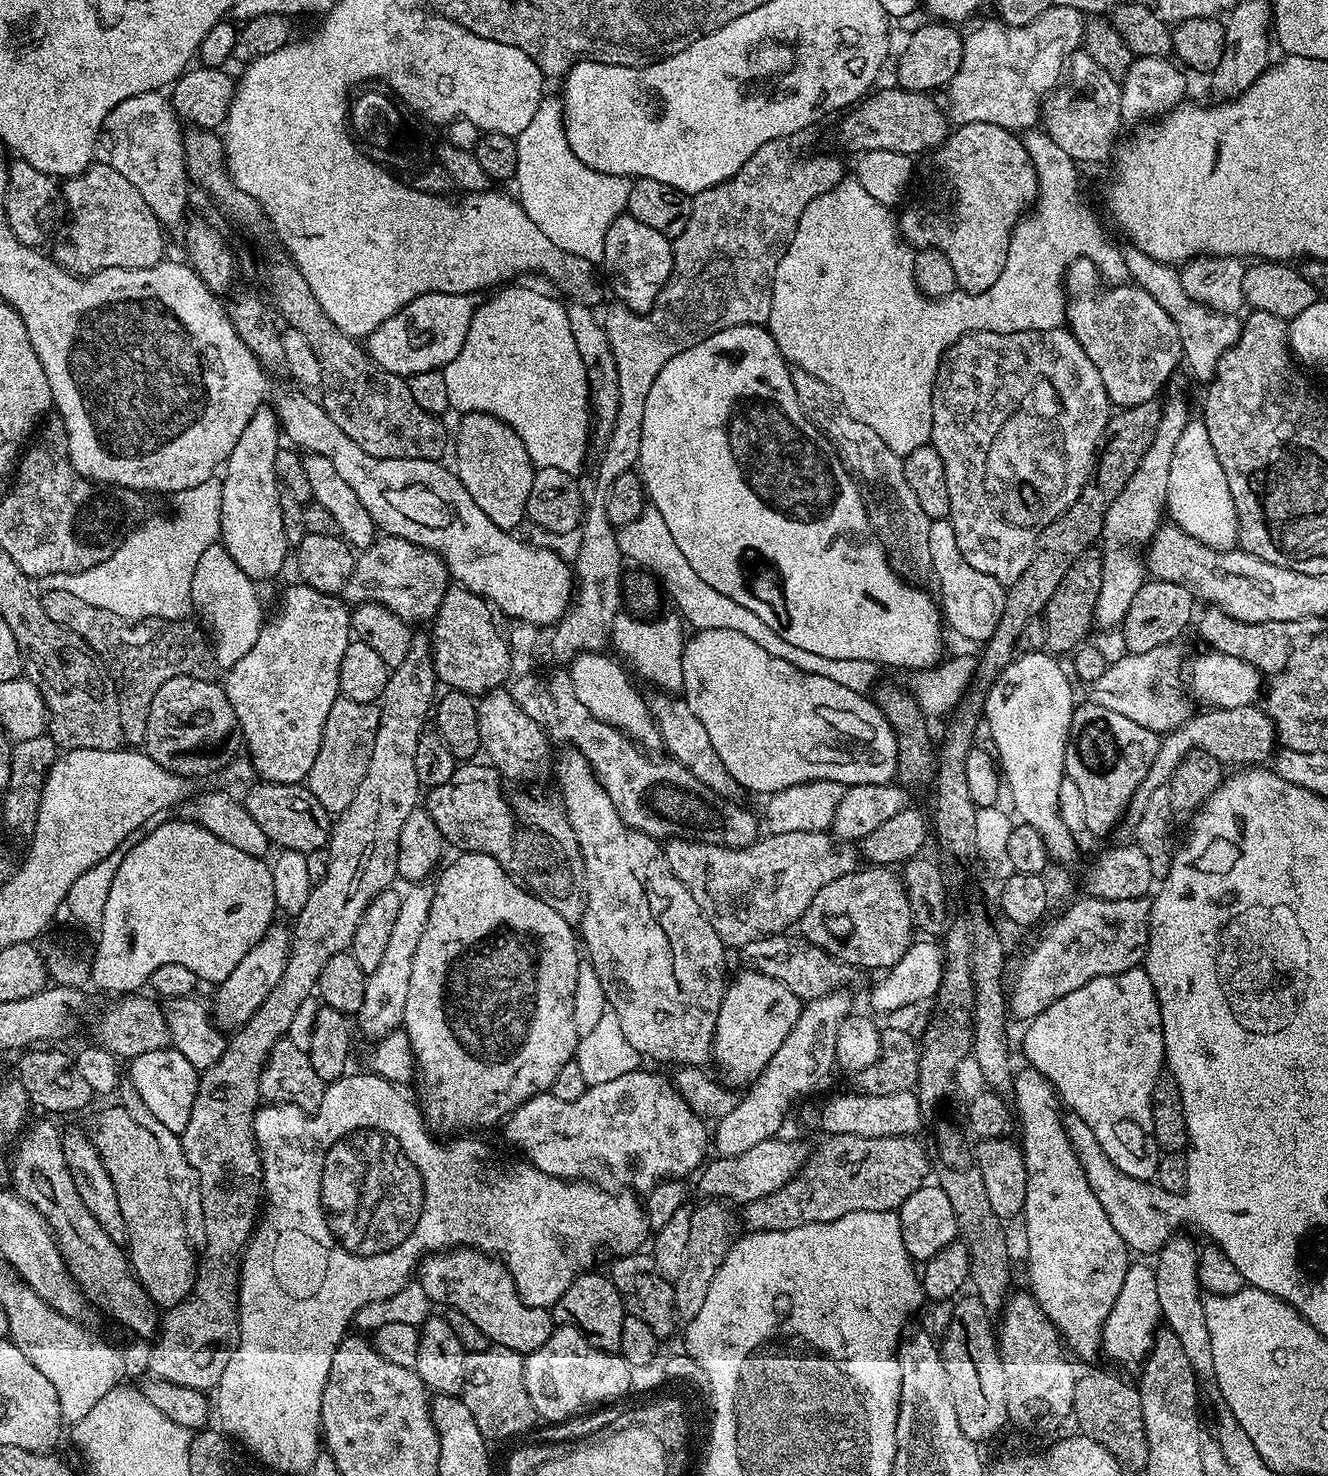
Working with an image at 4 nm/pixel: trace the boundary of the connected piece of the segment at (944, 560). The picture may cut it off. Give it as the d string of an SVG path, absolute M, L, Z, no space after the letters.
M933 520L930 526L930 562L932 576L940 583L938 603L942 609L943 623L947 627L949 624L964 640L987 642L998 626L998 618L1002 618L1005 585L990 578L990 574L974 570L974 566L962 558L962 550L958 550L956 541L950 538L944 520Z

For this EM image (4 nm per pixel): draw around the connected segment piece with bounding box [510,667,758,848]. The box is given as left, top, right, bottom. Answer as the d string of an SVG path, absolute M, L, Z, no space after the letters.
M563 667L549 672L528 672L514 680L510 691L517 706L553 741L561 740L564 746L571 746L588 759L618 814L632 828L664 842L683 833L680 832L683 828L704 828L709 824L720 835L717 836L719 843L728 848L748 848L757 843L756 820L746 809L739 808L741 805L736 802L724 802L719 805L719 812L702 791L698 778L691 776L678 761L651 760L648 757L651 755L626 734L606 722L598 722L598 718L578 702L574 682Z

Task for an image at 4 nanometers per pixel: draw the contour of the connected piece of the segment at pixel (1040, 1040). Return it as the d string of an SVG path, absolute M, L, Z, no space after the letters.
M1143 967L1131 968L1113 976L1094 978L1090 982L1086 982L1086 986L1078 986L1078 990L1070 990L1070 994L1066 994L1066 998L1058 998L1058 1002L1046 1006L1046 1010L1042 1010L1042 1014L1038 1014L1034 1019L1027 1021L1025 1028L1028 1028L1024 1032L1024 1056L1028 1059L1027 1063L1051 1082L1053 1088L1056 1089L1057 1097L1062 1101L1063 1107L1071 1115L1082 1118L1082 1122L1086 1122L1086 1126L1090 1126L1090 1130L1094 1132L1094 1138L1098 1138L1098 1146L1102 1146L1106 1158L1110 1162L1114 1162L1114 1166L1118 1166L1118 1170L1123 1176L1128 1177L1129 1181L1132 1182L1151 1181L1155 1177L1156 1162L1161 1155L1158 1142L1154 1138L1152 1095L1154 1094L1154 1082L1165 1071L1166 1061L1164 1059L1164 1035L1162 1034L1160 1007L1156 1001L1154 986L1148 975L1144 973Z

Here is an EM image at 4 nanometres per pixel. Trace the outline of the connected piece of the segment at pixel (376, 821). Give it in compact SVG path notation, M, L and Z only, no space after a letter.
M413 635L410 648L406 650L406 658L402 658L397 668L391 669L386 690L378 701L378 738L374 738L374 754L370 754L370 767L366 770L366 778L362 778L362 786L358 786L358 794L354 794L350 806L346 806L346 810L335 817L327 847L330 866L326 870L326 878L322 878L322 882L313 887L310 898L306 898L306 906L302 906L302 910L294 918L296 929L293 927L290 932L292 949L288 955L286 970L282 970L282 978L278 978L278 986L270 990L266 1002L262 1002L255 1014L227 1037L222 1058L218 1058L214 1066L199 1073L200 1085L196 1091L194 1106L190 1110L190 1122L186 1122L186 1130L179 1133L179 1137L182 1150L186 1154L186 1162L194 1166L202 1186L204 1246L198 1256L192 1293L182 1303L167 1309L161 1315L159 1333L149 1347L153 1347L148 1352L148 1368L152 1371L149 1373L157 1380L174 1382L187 1388L215 1389L222 1378L222 1370L226 1370L226 1362L230 1362L232 1351L240 1341L240 1310L236 1303L240 1262L262 1208L260 1150L256 1146L256 1136L252 1133L252 1120L262 1104L260 1075L274 1046L279 1040L287 1037L290 1021L294 1019L294 1010L298 1010L298 1006L302 1006L302 1002L306 1002L306 998L313 995L322 974L322 966L326 966L326 962L330 962L334 954L351 949L354 930L358 930L358 922L362 922L366 906L370 906L370 902L379 892L397 883L398 834L402 834L402 825L406 818L410 818L410 814L422 800L418 774L414 774L414 753L418 747L418 738L426 731L427 724L424 723L427 720L429 723L430 713L438 696L436 688L438 689L438 681L429 637Z

